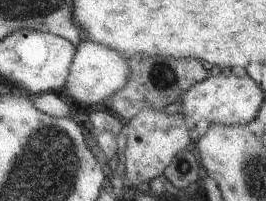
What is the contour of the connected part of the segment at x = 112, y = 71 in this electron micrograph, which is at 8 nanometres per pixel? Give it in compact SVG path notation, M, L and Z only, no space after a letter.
M90 40L78 44L76 48L78 50L74 54L70 74L68 74L62 94L72 96L80 104L88 104L86 108L90 108L92 104L104 104L116 90L124 88L124 84L128 82L128 78L130 78L128 58L122 58L116 50L110 50L104 44L96 44Z

